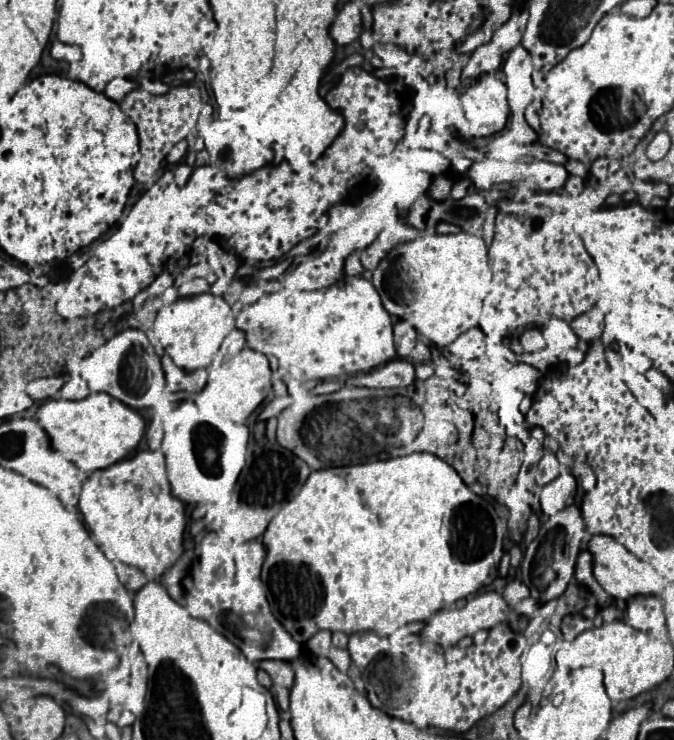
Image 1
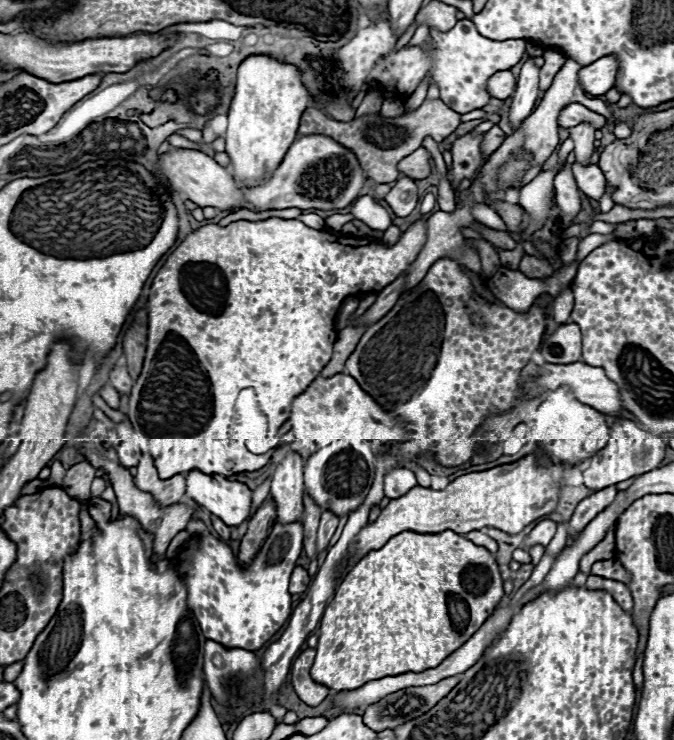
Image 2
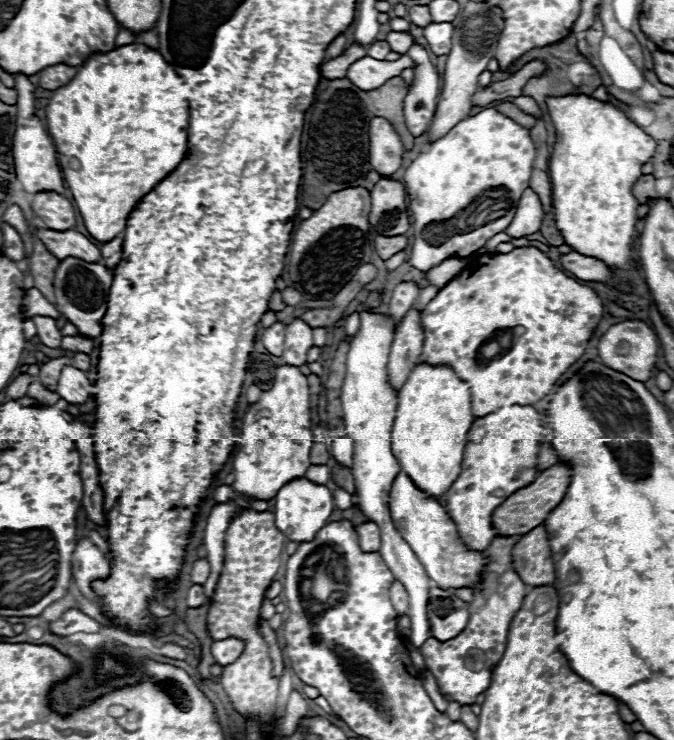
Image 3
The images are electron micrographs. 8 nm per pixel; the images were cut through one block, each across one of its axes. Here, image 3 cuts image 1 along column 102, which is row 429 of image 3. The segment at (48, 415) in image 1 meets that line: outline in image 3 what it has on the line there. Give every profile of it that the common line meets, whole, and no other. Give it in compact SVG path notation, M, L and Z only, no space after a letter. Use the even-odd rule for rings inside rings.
M420 362L412 368L408 380L398 392L396 422L392 428L392 452L402 470L426 494L440 498L460 474L466 448L466 434L474 422L470 386L462 382L448 366L430 366Z

